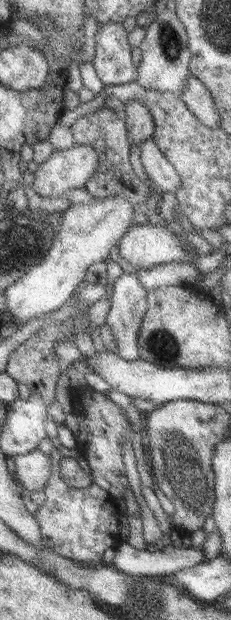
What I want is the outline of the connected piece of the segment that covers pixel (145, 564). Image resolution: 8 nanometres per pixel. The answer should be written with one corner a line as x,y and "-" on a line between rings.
124,540
116,545
114,553
109,565
115,570
134,578
148,577
159,580
181,569
195,567
206,560
199,546
175,548
163,545
156,551
149,552
146,549
137,550

